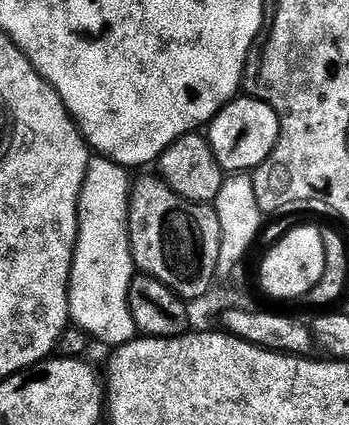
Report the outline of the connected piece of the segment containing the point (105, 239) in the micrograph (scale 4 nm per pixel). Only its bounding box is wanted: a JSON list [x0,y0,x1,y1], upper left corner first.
[70,155,138,347]

